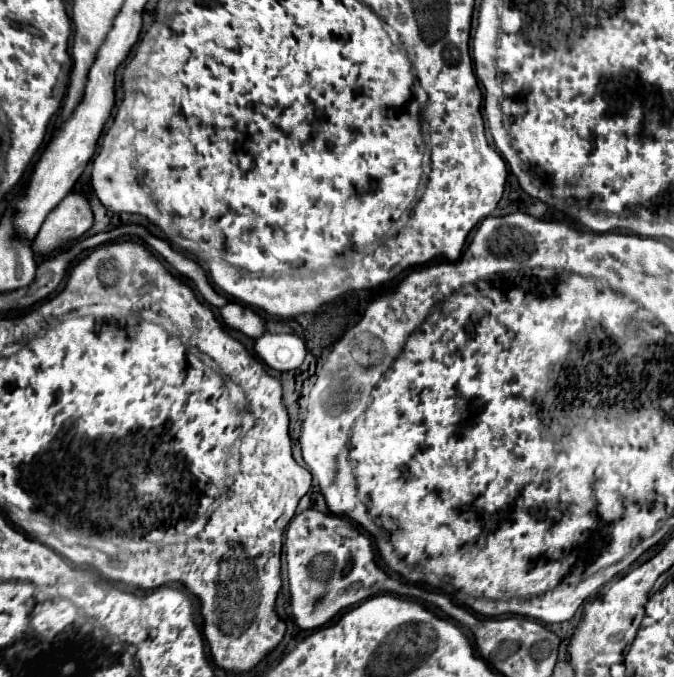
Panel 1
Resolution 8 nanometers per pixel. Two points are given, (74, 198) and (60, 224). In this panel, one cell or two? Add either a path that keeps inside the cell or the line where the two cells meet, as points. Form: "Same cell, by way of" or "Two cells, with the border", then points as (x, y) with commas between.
Same cell, by way of (68, 212)

